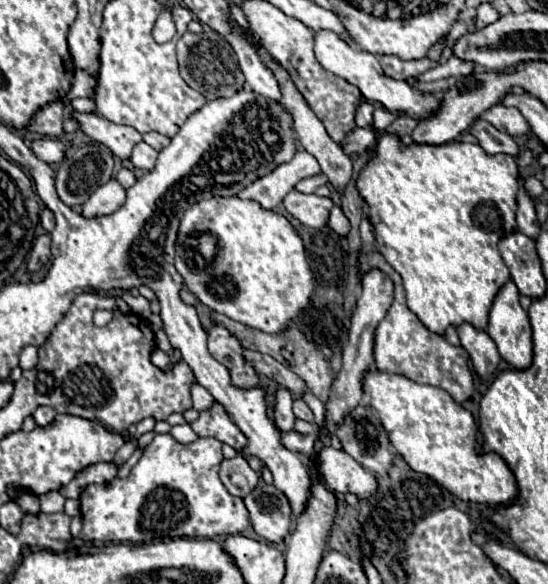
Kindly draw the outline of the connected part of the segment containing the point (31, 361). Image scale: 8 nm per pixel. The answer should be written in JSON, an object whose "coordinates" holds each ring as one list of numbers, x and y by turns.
{"coordinates":[[25,346,19,358,19,366,21,370,31,370,37,366,37,348,35,346]]}

